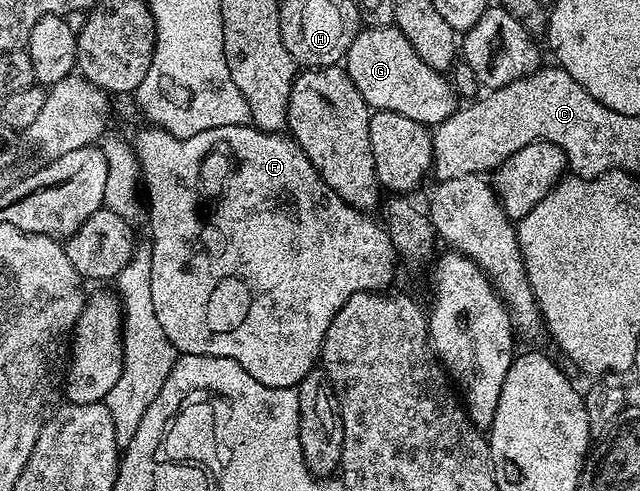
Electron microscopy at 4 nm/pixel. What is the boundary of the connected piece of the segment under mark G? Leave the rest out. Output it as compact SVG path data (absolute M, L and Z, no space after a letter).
M395 25L359 29L346 50L344 69L371 111L396 112L400 116L408 116L408 120L416 120L422 126L433 128L448 120L456 109L453 85L443 73L424 64L424 60L416 56L416 48L408 44L404 32L400 32Z

